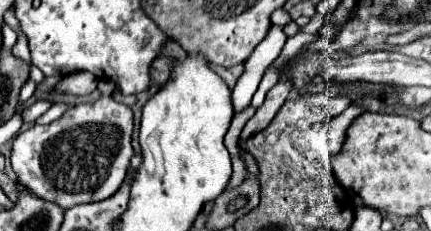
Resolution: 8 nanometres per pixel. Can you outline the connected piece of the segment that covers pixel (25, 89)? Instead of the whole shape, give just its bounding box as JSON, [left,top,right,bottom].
[16,78,36,113]

